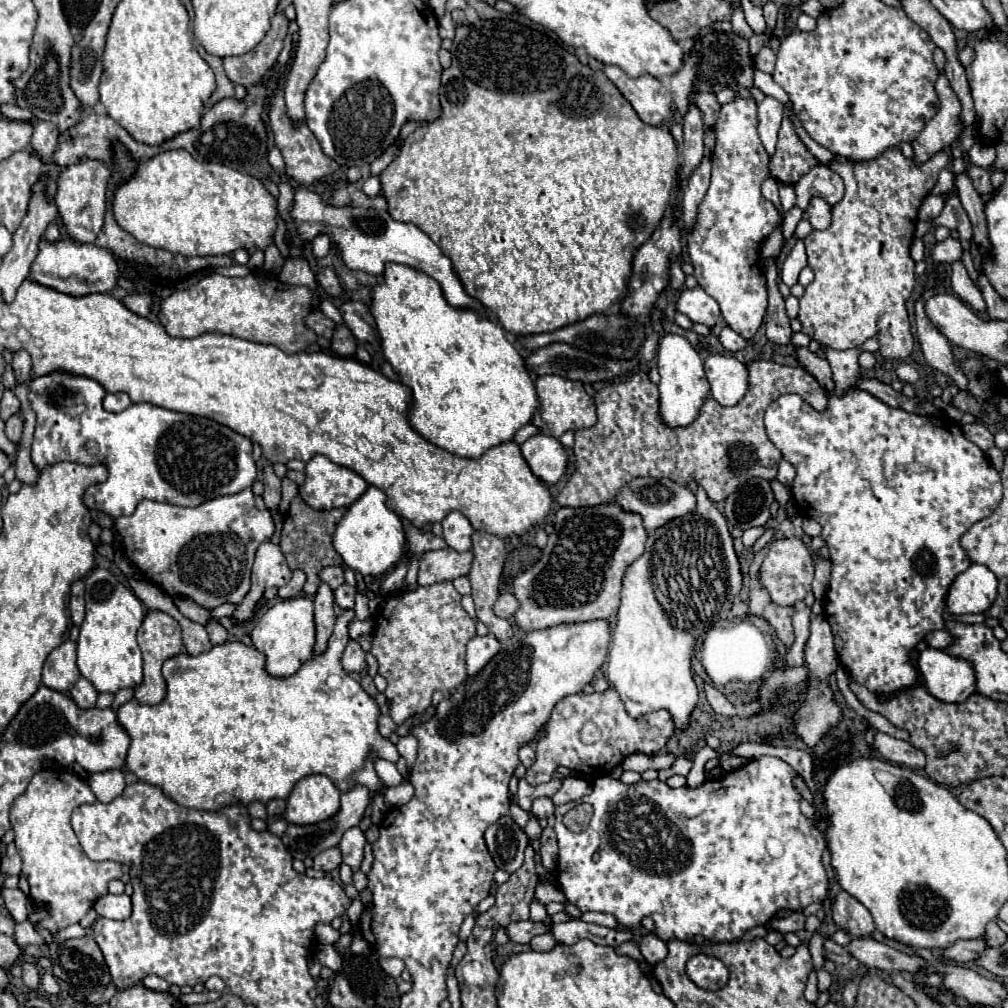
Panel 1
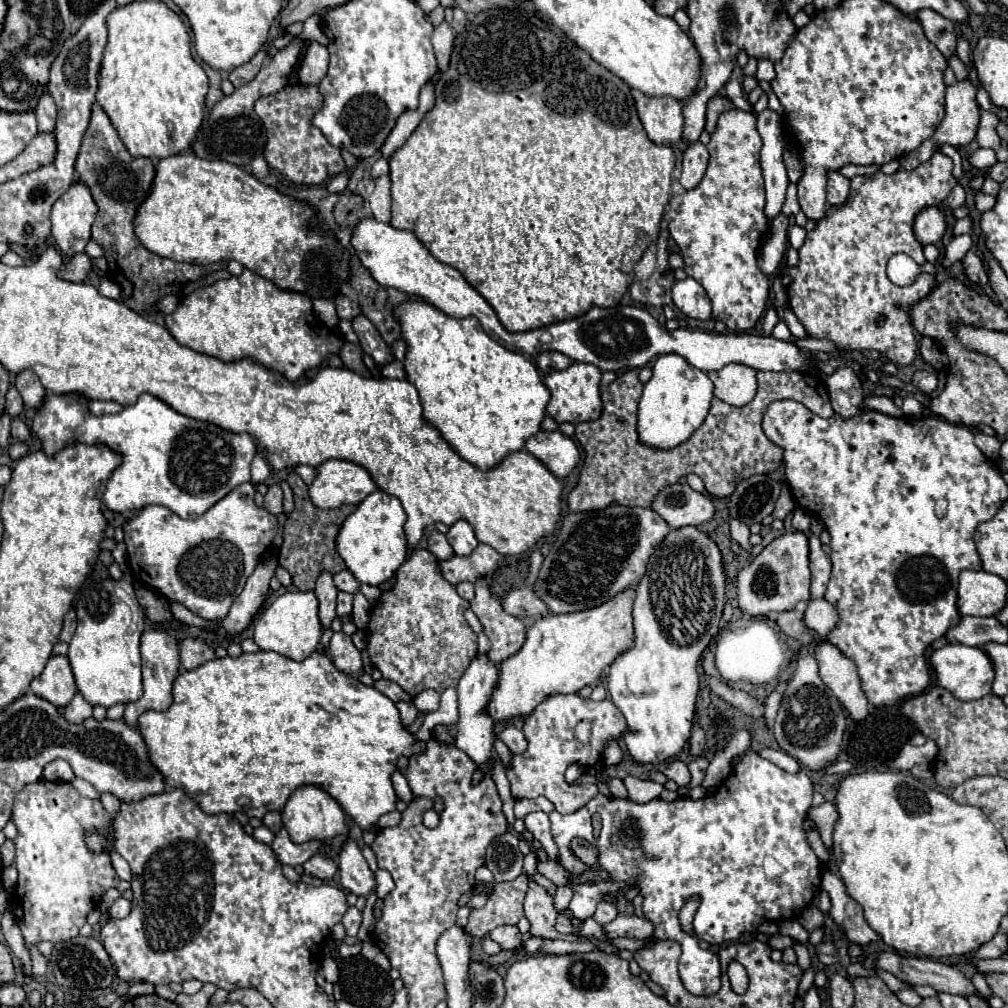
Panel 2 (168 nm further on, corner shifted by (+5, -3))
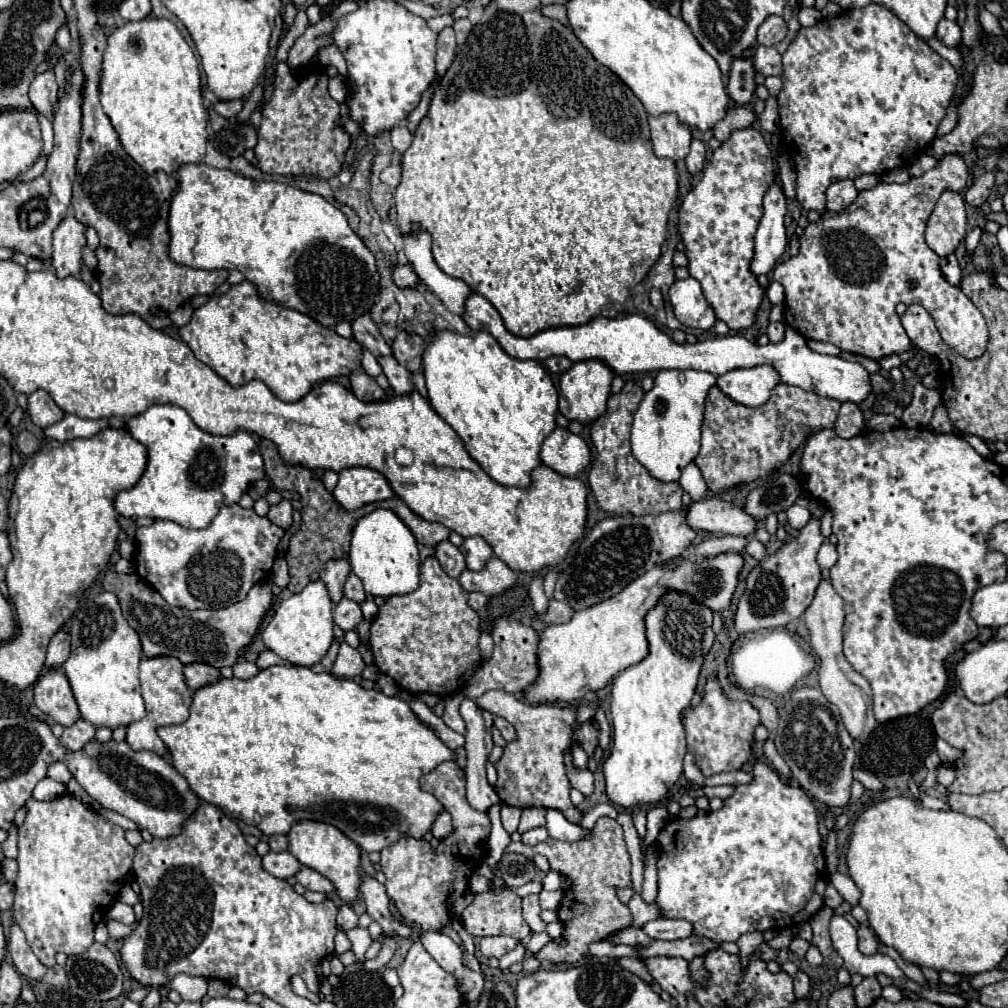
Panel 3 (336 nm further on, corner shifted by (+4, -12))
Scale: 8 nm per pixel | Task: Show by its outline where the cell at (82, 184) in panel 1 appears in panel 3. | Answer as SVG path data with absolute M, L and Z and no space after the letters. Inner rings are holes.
M67 216L53 232L53 268L59 278L75 276L81 268L81 252L87 244L87 226L75 216Z

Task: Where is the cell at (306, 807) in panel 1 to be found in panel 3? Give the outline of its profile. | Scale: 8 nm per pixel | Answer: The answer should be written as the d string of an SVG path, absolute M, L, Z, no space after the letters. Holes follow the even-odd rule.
M315 820L295 822L291 826L287 838L289 838L287 850L303 866L309 866L309 868L321 872L323 876L327 876L335 884L337 894L343 902L347 902L347 904L355 902L355 898L359 896L361 874L359 874L359 848L355 846L355 842L351 842L351 838L347 838L339 828L325 824L325 822L315 822Z

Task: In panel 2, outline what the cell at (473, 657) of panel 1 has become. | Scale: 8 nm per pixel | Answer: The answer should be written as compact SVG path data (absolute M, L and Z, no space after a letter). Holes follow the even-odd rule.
M476 655L456 687L458 689L458 705L460 705L460 721L456 725L456 747L462 749L476 763L476 771L472 775L474 785L478 785L488 771L490 755L492 755L492 747L494 747L494 739L496 739L494 719L486 713L486 707L492 699L496 681L498 681L496 665L486 655Z

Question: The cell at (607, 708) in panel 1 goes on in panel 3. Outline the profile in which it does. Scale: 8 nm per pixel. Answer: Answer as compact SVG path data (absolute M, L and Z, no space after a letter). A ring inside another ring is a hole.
M491 690L485 692L481 698L477 698L477 704L485 710L489 710L494 716L509 720L517 730L517 740L509 742L503 750L501 760L495 764L499 780L497 780L497 794L503 804L517 806L517 808L529 808L529 806L543 806L543 808L555 808L559 810L569 822L579 824L583 818L583 812L571 804L569 800L569 780L565 772L563 754L573 746L573 742L579 742L581 748L593 756L595 748L599 746L599 722L589 720L581 724L579 728L573 728L573 722L577 720L577 706L567 706L567 710L551 704L541 706L529 706L527 702L519 700L517 696L505 692L505 690Z

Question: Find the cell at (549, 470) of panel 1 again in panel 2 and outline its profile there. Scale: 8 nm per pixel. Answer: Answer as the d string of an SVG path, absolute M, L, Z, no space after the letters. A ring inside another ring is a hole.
M538 431L526 441L526 451L538 457L556 477L566 477L580 461L576 441L562 431Z

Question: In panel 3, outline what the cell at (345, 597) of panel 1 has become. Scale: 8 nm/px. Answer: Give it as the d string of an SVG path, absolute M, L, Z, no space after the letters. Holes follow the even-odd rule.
M343 598L337 606L335 606L335 612L333 612L333 620L335 624L341 628L341 630L353 630L361 620L363 620L363 614L361 614L361 606L357 602L351 602L349 598Z

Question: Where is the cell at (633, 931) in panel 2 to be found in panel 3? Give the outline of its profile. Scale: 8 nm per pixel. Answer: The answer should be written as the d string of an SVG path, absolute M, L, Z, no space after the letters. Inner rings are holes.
M657 918L643 924L643 932L653 940L677 940L691 936L691 924L685 920Z

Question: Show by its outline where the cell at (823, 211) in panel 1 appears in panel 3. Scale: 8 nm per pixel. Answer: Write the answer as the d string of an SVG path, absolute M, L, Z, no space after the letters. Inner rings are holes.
M869 4L861 10L847 10L835 18L827 18L827 20L819 20L815 26L811 28L801 28L797 38L791 42L789 50L783 54L783 88L777 96L779 102L779 124L783 128L783 140L785 146L793 158L795 164L795 172L797 172L797 200L805 210L817 210L823 212L825 210L825 190L827 186L831 186L831 182L846 178L855 179L861 174L883 174L887 170L905 166L909 162L909 156L917 156L921 154L929 142L937 136L937 128L945 116L947 104L953 98L955 92L955 84L957 84L957 70L945 60L941 58L937 52L933 52L925 40L921 40L903 20L899 20L891 10L887 10L881 4Z

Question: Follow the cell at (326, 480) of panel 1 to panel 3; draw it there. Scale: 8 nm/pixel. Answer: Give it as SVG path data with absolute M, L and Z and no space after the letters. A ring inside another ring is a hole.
M345 468L339 472L339 482L333 490L335 502L345 510L357 510L371 502L381 502L393 496L385 476L371 468Z

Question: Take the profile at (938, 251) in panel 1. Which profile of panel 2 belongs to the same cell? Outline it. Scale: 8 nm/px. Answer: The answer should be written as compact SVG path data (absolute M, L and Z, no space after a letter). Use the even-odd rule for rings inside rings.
M968 251L968 255L964 257L964 271L974 285L986 285L988 283L988 271L984 267L984 261L972 251Z

